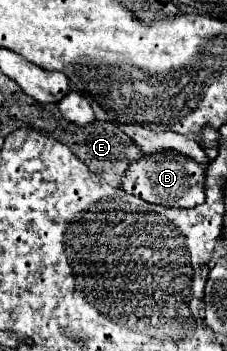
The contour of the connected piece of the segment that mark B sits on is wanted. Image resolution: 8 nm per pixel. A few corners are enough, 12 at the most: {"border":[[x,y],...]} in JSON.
{"border":[[177,152],[133,162],[123,190],[145,202],[195,208],[205,168]]}

